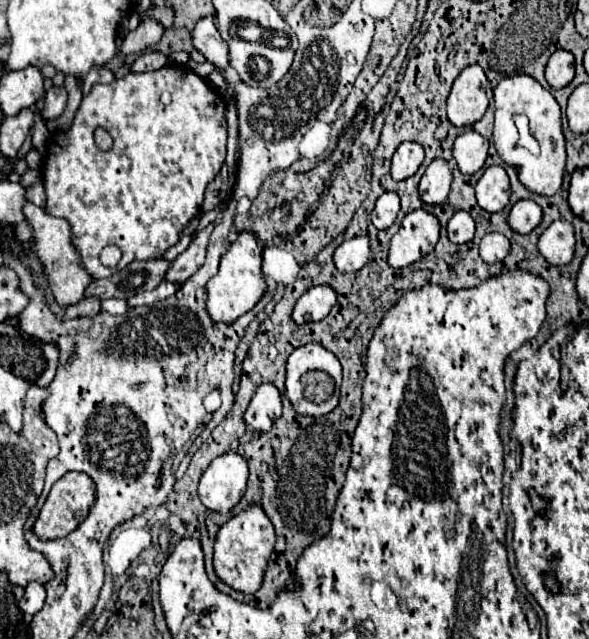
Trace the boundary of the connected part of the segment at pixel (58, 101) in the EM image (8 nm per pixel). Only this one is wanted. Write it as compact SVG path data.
M51 87L45 95L45 107L41 111L43 121L53 121L61 117L61 113L67 107L67 91L65 87Z

